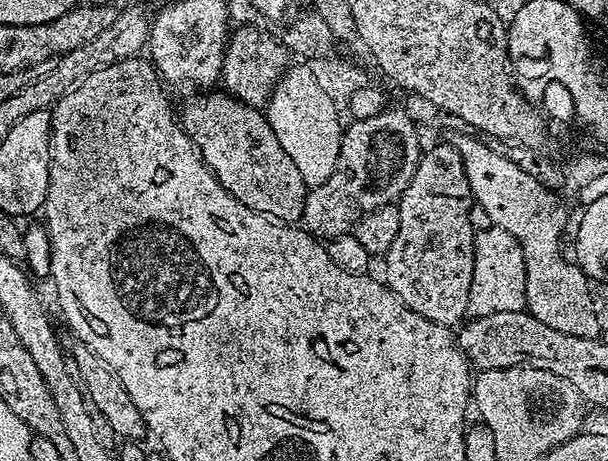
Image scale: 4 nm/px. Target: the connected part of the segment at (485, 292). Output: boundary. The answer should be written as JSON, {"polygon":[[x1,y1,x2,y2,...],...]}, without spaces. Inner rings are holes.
{"polygon":[[485,226,478,233,473,233,472,244,474,240,474,256,472,252,472,263,469,265,469,288,468,300,466,302,466,311,471,317,492,317,507,311,506,296,526,295,526,267,524,266,522,251,518,243,508,234,508,230,500,230,493,226]]}

